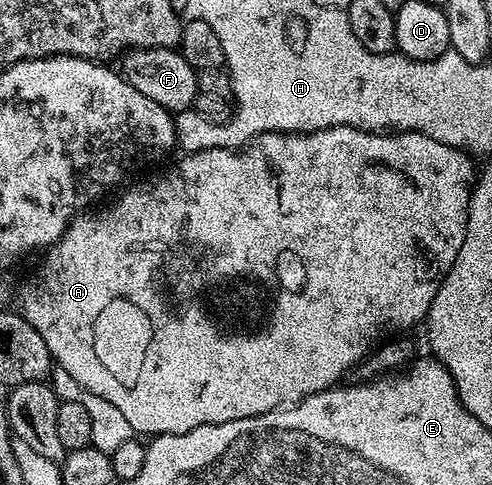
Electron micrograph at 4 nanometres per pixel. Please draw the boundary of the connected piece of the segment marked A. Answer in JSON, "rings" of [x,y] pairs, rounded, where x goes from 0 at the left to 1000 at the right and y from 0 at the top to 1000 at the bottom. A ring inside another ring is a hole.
{"rings":[[[677,260],[632,276],[526,276],[524,282],[508,287],[490,305],[433,301],[427,309],[372,315],[366,326],[370,328],[348,351],[333,353],[323,367],[313,367],[307,375],[289,375],[283,384],[268,386],[266,392],[250,390],[238,406],[224,412],[234,412],[234,416],[217,414],[205,429],[191,429],[181,437],[167,437],[152,445],[122,487],[122,495],[91,518],[89,530],[93,534],[79,544],[77,559],[39,598],[33,598],[33,623],[37,614],[39,631],[35,637],[45,654],[57,660],[57,668],[65,668],[65,676],[73,676],[73,685],[81,685],[81,693],[89,693],[89,709],[98,709],[98,726],[114,748],[116,761],[138,767],[138,775],[146,775],[146,784],[154,784],[154,792],[163,792],[179,808],[220,825],[220,833],[230,833],[248,852],[252,866],[260,866],[266,889],[274,897],[372,895],[409,878],[437,878],[463,866],[510,862],[596,837],[598,831],[614,827],[616,821],[646,812],[652,804],[673,802],[693,781],[687,777],[701,763],[715,761],[728,744],[730,753],[754,728],[756,715],[770,703],[766,697],[783,680],[825,680],[831,672],[846,670],[848,664],[852,670],[874,639],[878,619],[886,610],[894,586],[911,569],[919,544],[927,544],[935,511],[943,503],[943,478],[955,435],[955,396],[967,375],[965,328],[953,315],[923,303],[907,303],[892,291],[878,289],[876,282],[837,268],[762,272],[713,260]]]}

